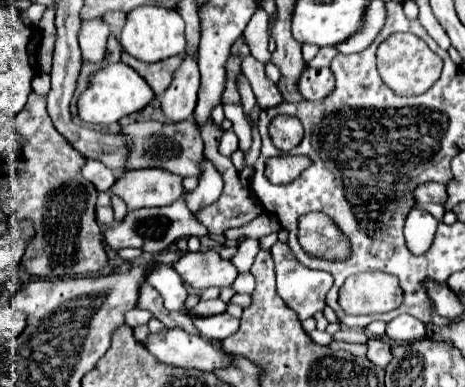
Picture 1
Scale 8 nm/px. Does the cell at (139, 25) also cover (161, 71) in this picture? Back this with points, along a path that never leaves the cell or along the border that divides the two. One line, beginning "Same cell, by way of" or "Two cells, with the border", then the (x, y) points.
Two cells, with the border (122, 49), (125, 49), (133, 58), (148, 63), (159, 62), (159, 60), (166, 60), (173, 56), (181, 56)

